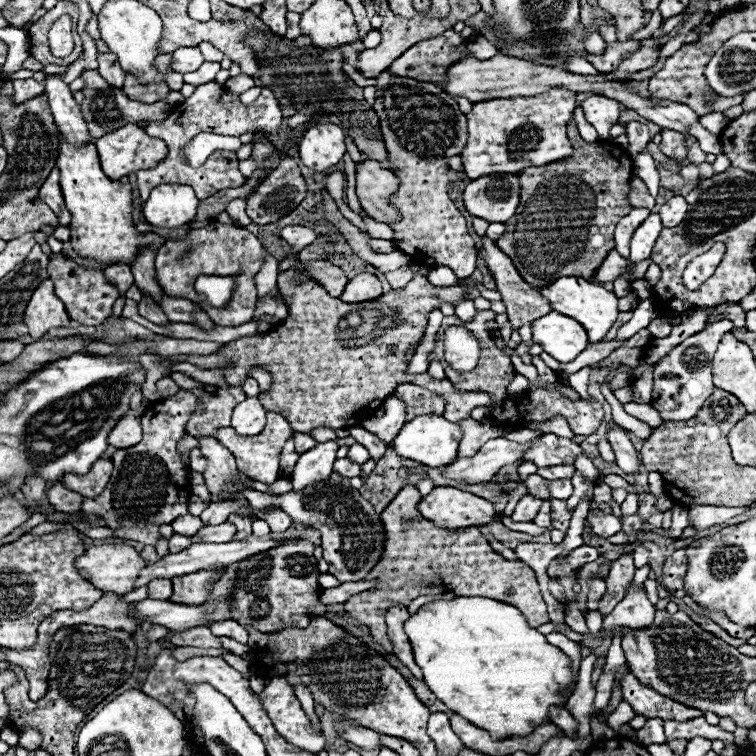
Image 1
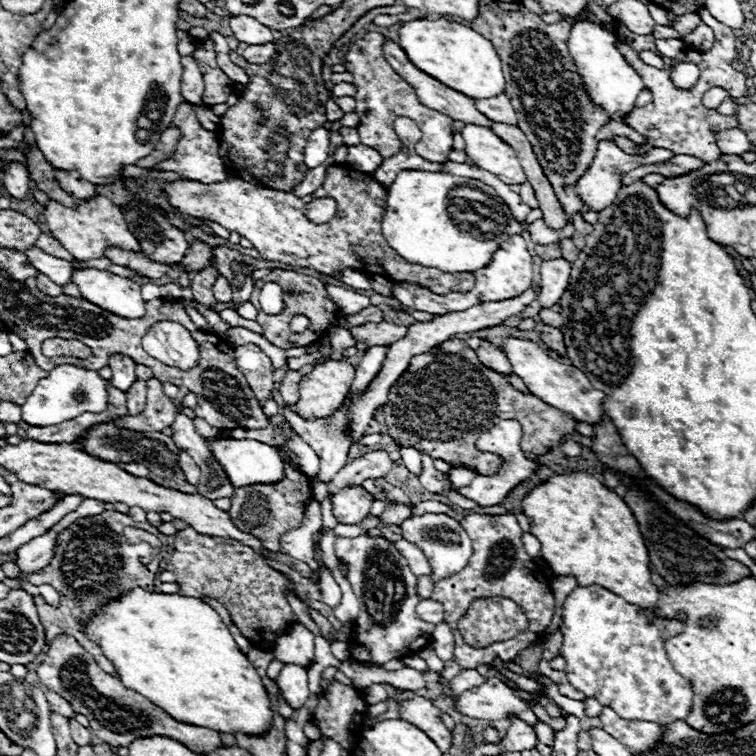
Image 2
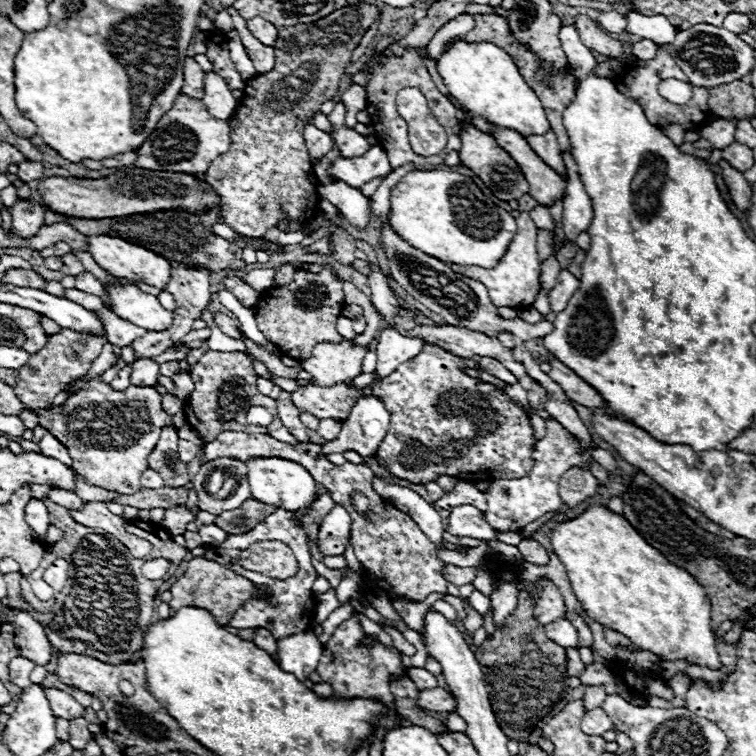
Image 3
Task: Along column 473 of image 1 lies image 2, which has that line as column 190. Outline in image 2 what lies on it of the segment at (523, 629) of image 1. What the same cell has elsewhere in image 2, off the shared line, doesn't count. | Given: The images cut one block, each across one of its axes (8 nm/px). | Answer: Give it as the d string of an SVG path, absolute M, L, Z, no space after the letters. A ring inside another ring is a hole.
M134 588L114 598L114 602L102 606L102 610L94 612L86 624L86 636L90 636L92 642L98 642L98 648L102 654L106 654L106 658L110 658L126 688L142 694L178 722L206 726L230 734L264 734L272 722L270 700L260 676L248 658L238 650L232 634L216 610L212 610L200 598Z

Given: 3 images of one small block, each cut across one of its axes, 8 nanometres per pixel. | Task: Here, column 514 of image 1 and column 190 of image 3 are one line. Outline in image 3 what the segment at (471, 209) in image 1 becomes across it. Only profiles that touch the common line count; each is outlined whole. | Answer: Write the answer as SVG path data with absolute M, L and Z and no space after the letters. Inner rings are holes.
M136 166L116 170L106 178L64 178L50 176L38 184L38 194L42 196L44 208L50 208L56 214L68 218L118 218L142 212L156 212L168 208L182 208L186 212L202 210L204 206L218 206L220 196L212 190L210 184L204 188L196 184L196 178L184 172L152 172Z

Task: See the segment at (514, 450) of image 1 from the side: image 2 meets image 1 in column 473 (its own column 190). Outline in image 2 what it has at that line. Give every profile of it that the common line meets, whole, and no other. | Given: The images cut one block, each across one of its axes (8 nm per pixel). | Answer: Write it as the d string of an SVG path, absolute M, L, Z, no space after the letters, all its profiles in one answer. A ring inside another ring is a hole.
M180 452L180 454L178 454L178 462L180 462L180 468L182 468L186 480L188 480L192 486L196 486L196 484L200 482L200 468L198 468L198 464L196 464L186 452Z

